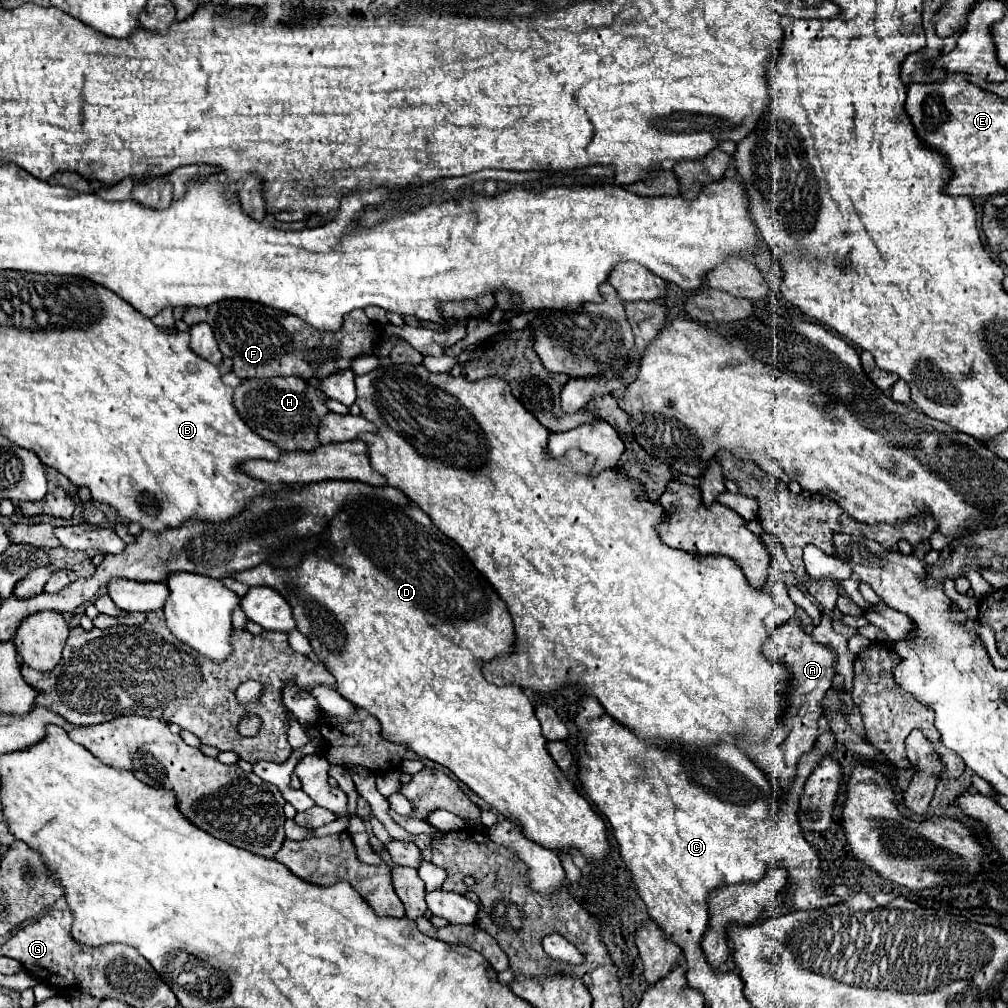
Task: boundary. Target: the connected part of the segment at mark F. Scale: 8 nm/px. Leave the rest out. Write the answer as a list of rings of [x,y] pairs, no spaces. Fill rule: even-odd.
[[[237,299],[219,301],[211,307],[187,307],[183,321],[187,325],[195,325],[199,321],[209,323],[215,339],[219,341],[221,353],[233,359],[233,373],[241,379],[269,379],[289,375],[303,381],[325,379],[335,371],[349,369],[353,357],[373,353],[373,347],[379,343],[377,329],[363,311],[351,311],[351,315],[345,315],[343,327],[335,333],[315,331],[295,315],[277,311],[261,303]]]

